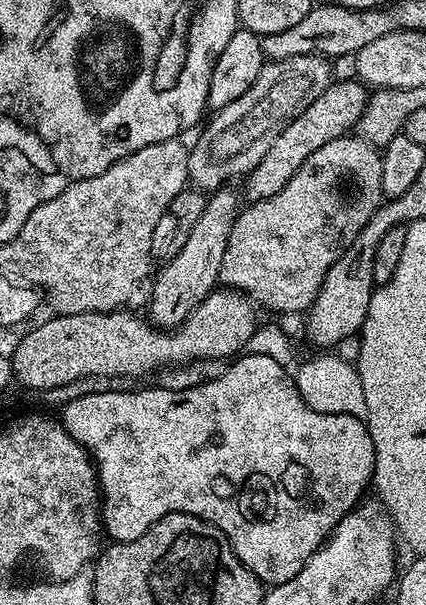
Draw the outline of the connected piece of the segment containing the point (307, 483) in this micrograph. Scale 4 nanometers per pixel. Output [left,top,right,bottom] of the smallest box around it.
[61,353,374,585]

